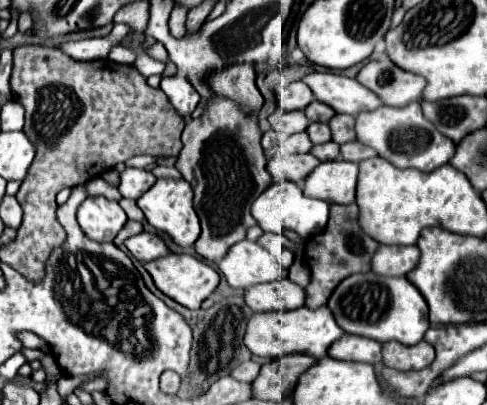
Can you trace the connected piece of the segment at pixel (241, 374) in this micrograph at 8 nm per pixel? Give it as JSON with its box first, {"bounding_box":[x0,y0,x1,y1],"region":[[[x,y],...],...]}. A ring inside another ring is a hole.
{"bounding_box":[232,360,260,382],"region":[[[248,360],[248,362],[240,364],[238,368],[234,368],[234,370],[232,370],[232,376],[234,376],[236,380],[240,380],[240,382],[252,382],[252,380],[258,376],[258,372],[260,372],[260,364]]]}

